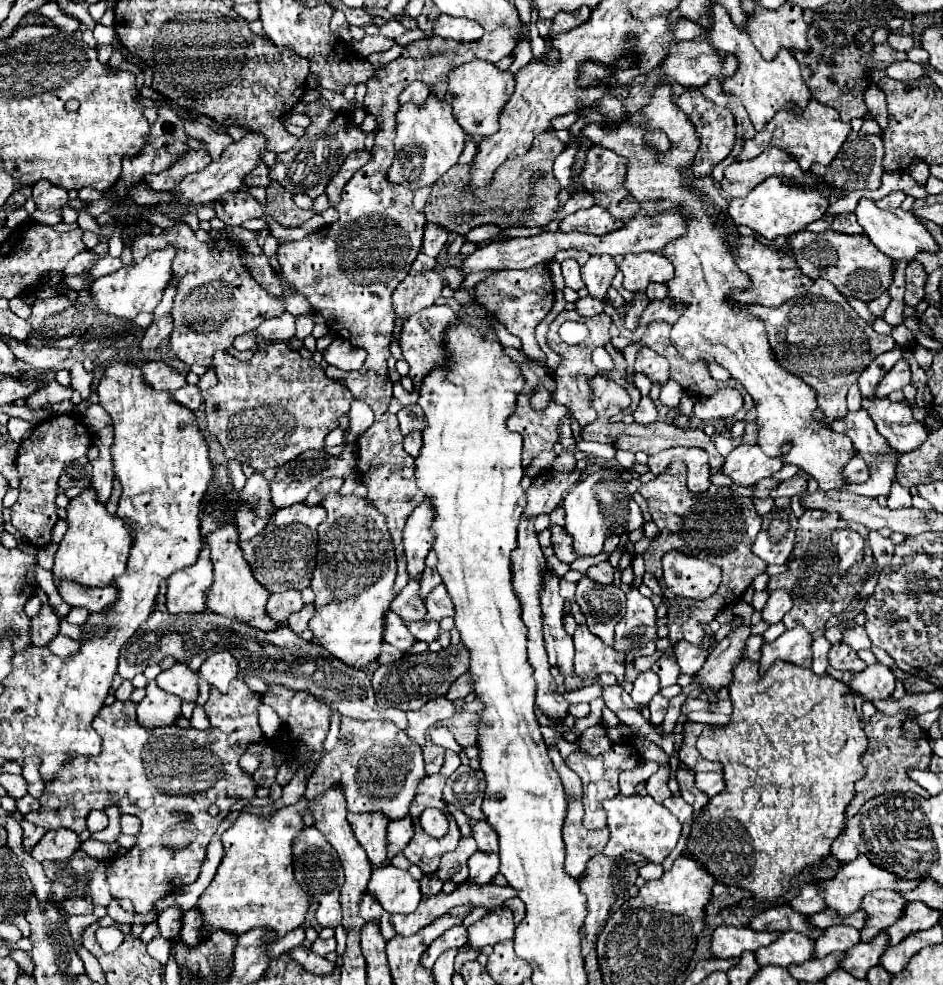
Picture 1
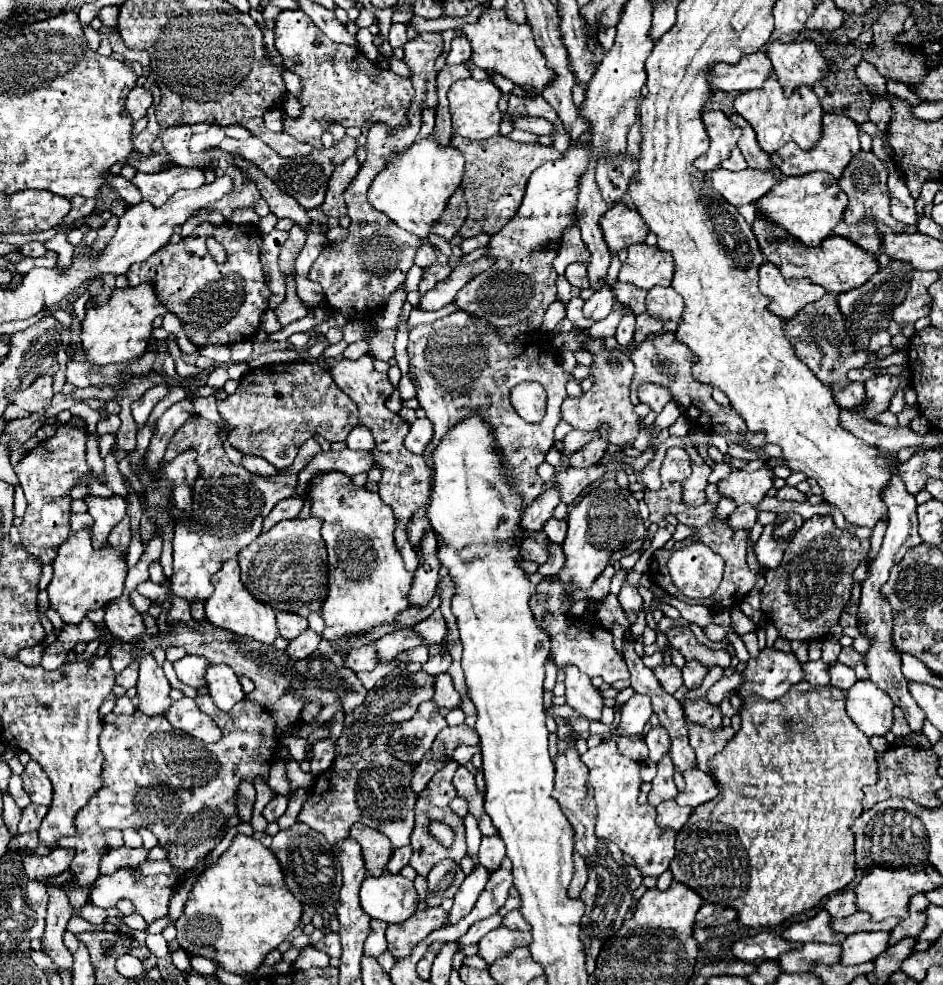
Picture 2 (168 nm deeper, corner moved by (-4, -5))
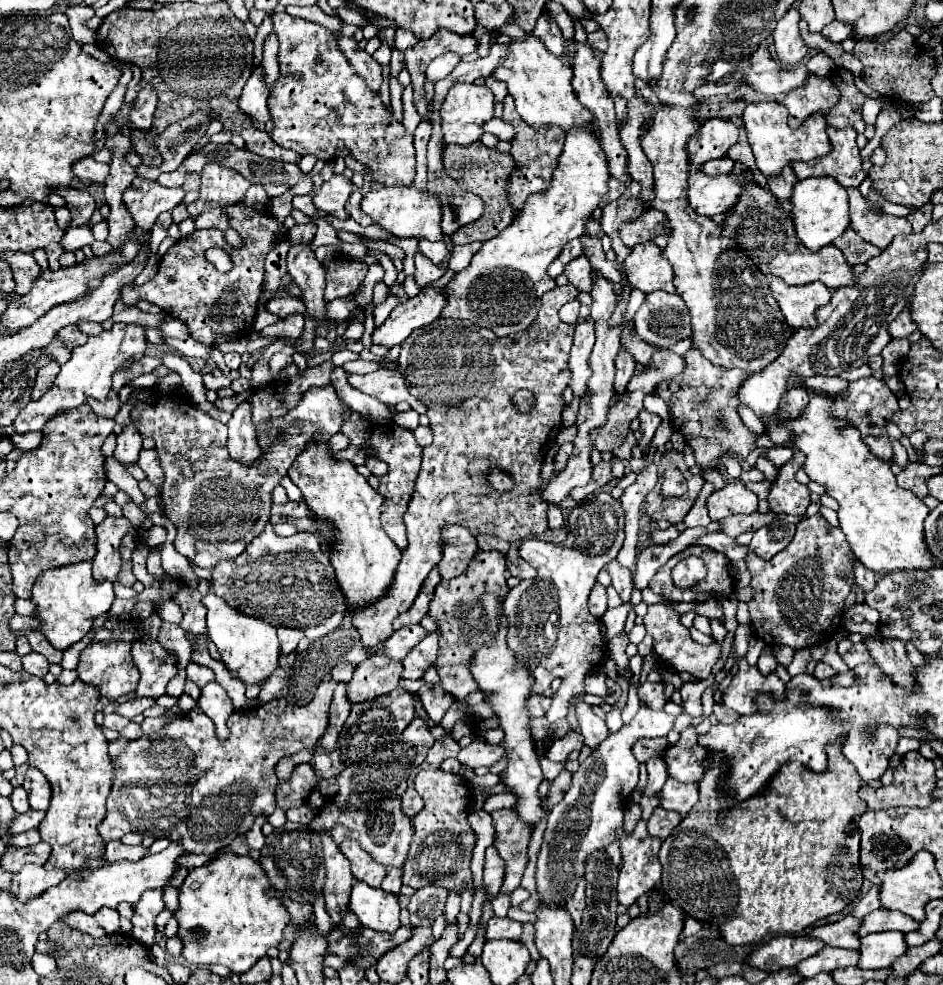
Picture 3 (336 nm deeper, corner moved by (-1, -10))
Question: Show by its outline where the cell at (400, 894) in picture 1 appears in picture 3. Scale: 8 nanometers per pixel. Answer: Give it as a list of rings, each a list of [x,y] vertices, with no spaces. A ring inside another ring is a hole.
[[[356,882],[350,892],[350,910],[356,914],[362,926],[378,932],[394,932],[400,928],[398,898],[382,888]]]

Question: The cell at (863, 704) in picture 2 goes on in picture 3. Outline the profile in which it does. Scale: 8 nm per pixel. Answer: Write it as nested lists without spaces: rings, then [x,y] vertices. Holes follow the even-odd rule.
[[[880,724],[880,728],[872,732],[870,740],[864,740],[860,732],[852,732],[842,746],[842,754],[856,766],[864,782],[880,780],[888,770],[890,758],[896,754],[898,738],[900,736],[894,726]]]

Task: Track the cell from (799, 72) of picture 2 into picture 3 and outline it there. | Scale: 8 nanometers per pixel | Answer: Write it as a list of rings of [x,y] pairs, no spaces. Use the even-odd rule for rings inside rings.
[[[810,76],[808,84],[790,92],[782,98],[782,104],[788,108],[788,124],[790,128],[802,126],[802,122],[814,114],[826,114],[834,104],[838,104],[840,92],[830,78]]]

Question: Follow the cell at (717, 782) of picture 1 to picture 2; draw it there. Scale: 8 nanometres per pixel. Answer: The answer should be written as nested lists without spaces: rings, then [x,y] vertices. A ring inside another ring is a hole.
[[[695,769],[695,771],[685,771],[683,777],[685,777],[687,787],[685,787],[683,793],[679,793],[675,797],[675,801],[679,805],[689,805],[689,807],[695,809],[697,805],[703,805],[703,803],[707,803],[707,801],[711,801],[719,795],[717,781],[709,773]]]

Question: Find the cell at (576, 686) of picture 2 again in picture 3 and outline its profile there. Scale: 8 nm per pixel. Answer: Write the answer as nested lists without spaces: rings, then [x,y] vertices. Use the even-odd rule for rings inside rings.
[[[584,700],[576,702],[576,712],[578,712],[584,744],[590,750],[594,750],[602,740],[606,740],[610,736],[610,730],[606,726],[606,722],[592,712],[592,706],[588,702],[584,702]]]

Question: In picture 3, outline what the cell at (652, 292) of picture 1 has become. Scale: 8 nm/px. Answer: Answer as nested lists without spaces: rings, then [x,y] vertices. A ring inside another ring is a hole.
[[[652,292],[634,314],[636,334],[662,350],[690,336],[690,312],[678,294]]]

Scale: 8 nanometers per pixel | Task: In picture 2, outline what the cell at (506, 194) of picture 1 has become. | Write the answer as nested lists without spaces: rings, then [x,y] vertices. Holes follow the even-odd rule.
[[[455,135],[451,141],[453,147],[457,147],[465,157],[465,173],[461,189],[465,191],[469,211],[467,211],[467,225],[461,227],[459,235],[463,239],[475,237],[477,233],[495,235],[509,223],[509,219],[517,213],[521,205],[529,173],[535,169],[535,145],[515,143],[501,135],[483,139],[481,143],[459,135]]]

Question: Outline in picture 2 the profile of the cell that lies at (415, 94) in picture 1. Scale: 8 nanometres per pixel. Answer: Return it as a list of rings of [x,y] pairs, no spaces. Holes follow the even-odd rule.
[[[425,107],[425,111],[421,113],[421,121],[423,121],[423,125],[421,125],[421,137],[427,137],[431,131],[433,131],[433,127],[435,127],[435,109],[431,107]]]

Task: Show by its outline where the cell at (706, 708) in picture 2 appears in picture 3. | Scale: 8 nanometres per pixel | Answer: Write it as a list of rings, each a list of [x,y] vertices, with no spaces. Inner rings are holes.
[[[686,728],[680,734],[680,742],[664,752],[668,776],[680,782],[700,782],[704,768],[700,766],[706,756],[706,748],[698,746],[698,734],[694,728]]]

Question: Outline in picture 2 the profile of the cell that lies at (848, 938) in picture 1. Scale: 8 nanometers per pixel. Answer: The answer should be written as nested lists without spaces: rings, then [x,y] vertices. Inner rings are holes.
[[[853,933],[841,943],[841,963],[857,965],[865,961],[873,961],[879,953],[887,949],[889,933]]]

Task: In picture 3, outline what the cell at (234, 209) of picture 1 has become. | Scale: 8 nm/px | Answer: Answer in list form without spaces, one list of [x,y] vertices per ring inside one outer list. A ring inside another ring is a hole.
[[[208,164],[202,170],[200,196],[192,204],[188,204],[188,212],[192,218],[196,218],[198,214],[208,212],[210,208],[238,204],[242,202],[248,186],[250,182],[232,168],[220,164]]]

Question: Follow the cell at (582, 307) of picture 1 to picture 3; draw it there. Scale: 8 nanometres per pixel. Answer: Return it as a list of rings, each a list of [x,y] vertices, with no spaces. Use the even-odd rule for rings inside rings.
[[[574,300],[574,302],[568,302],[562,310],[560,310],[560,318],[564,322],[576,322],[578,320],[578,310],[580,310],[580,302]]]

